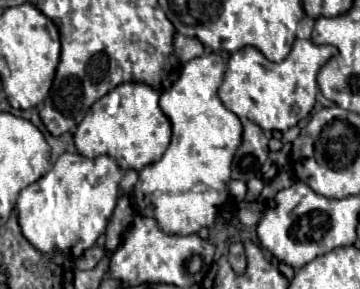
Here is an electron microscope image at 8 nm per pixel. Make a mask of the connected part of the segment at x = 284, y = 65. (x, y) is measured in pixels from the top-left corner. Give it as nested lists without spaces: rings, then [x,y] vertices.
[[[296,40],[286,60],[282,60],[278,66],[270,66],[270,62],[256,48],[246,46],[230,56],[218,96],[228,110],[240,118],[256,122],[262,130],[286,132],[288,128],[296,126],[298,120],[306,118],[314,108],[318,92],[316,74],[324,62],[336,54],[338,50],[330,44],[318,46],[310,40]]]

